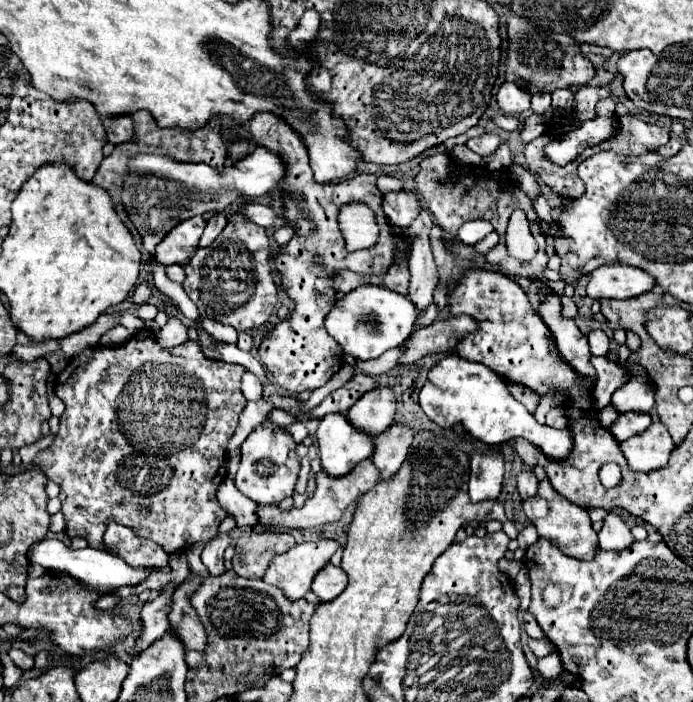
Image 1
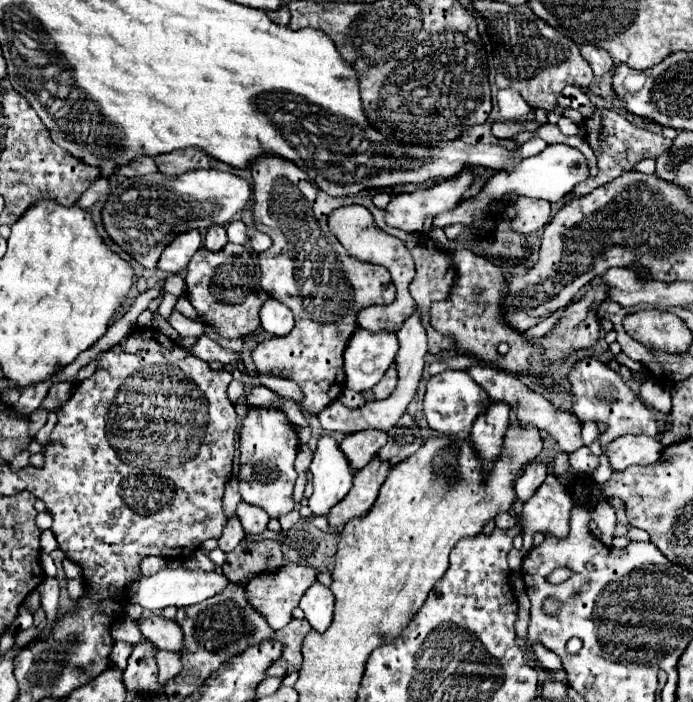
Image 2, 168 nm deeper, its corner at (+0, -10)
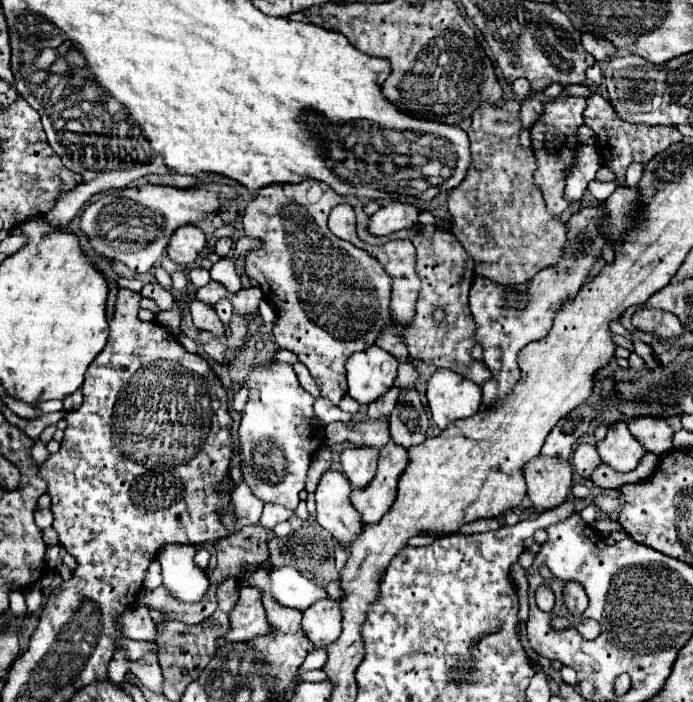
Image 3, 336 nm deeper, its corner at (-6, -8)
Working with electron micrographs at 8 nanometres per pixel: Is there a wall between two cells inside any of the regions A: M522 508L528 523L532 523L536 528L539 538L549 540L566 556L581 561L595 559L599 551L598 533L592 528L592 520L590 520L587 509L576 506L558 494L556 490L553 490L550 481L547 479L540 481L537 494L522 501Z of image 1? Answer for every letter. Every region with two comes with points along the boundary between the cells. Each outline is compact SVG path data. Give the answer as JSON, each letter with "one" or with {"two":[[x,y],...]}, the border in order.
{"A":"one"}

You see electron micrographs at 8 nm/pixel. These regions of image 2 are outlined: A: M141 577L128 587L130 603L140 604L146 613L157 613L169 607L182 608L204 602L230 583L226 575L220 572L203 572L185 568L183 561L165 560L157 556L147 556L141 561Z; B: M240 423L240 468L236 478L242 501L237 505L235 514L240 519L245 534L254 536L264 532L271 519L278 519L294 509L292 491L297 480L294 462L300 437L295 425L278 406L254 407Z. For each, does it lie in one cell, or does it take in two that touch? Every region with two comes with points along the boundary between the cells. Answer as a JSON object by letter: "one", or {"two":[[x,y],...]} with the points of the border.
{"A":{"two":[[166,560],[165,564],[152,575],[141,575]]},"B":{"two":[[242,501],[259,505],[270,519]]}}

